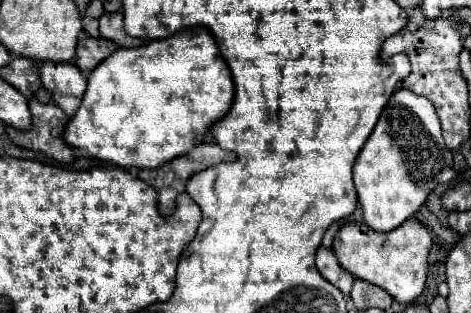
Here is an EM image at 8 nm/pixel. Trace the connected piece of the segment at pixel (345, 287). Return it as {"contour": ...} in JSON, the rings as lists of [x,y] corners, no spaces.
{"contour":[[[319,247],[319,251],[317,251],[317,269],[329,283],[333,283],[345,297],[349,297],[349,291],[351,291],[351,285],[353,285],[355,279],[353,279],[353,275],[349,275],[337,263],[337,257],[333,255],[331,249]]]}

